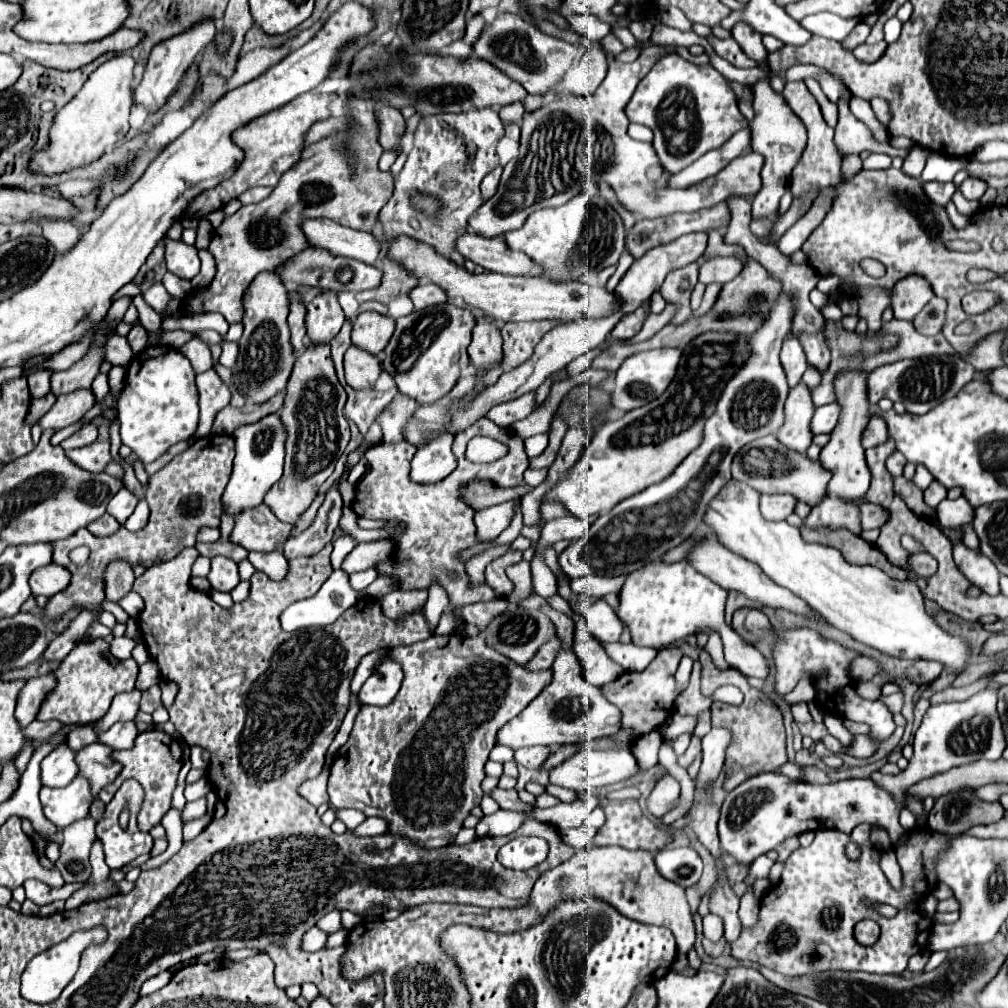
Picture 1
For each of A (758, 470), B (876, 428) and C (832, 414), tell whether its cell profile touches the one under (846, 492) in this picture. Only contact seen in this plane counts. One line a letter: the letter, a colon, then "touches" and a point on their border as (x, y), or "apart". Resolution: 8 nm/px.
A: touches (831, 475)
B: touches (861, 434)
C: touches (839, 415)

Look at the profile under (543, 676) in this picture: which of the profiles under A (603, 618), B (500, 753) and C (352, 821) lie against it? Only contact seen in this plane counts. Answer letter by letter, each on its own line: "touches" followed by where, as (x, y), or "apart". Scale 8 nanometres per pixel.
A: apart
B: touches (491, 751)
C: touches (356, 809)

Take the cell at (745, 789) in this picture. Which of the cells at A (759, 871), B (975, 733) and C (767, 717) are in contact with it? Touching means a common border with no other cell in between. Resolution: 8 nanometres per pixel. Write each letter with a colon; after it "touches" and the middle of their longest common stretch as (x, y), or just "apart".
A: touches (757, 857)
B: touches (885, 790)
C: touches (750, 777)

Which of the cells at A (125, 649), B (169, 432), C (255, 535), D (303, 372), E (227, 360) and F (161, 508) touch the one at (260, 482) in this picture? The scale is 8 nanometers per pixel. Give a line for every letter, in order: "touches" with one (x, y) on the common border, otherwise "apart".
A: apart
B: apart
C: touches (248, 510)
D: touches (284, 456)
E: apart
F: touches (230, 474)

